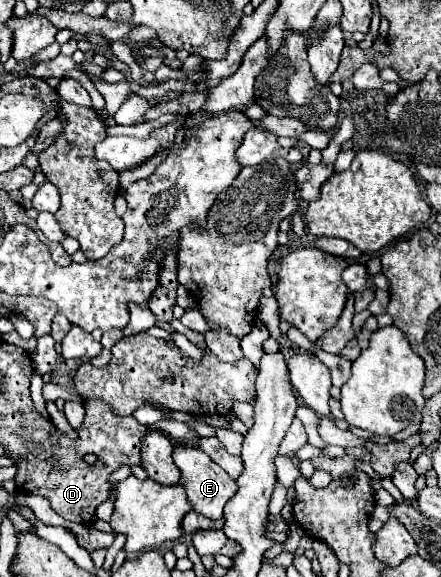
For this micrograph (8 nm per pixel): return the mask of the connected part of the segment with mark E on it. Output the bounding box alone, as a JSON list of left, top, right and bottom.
[174,440,236,520]

